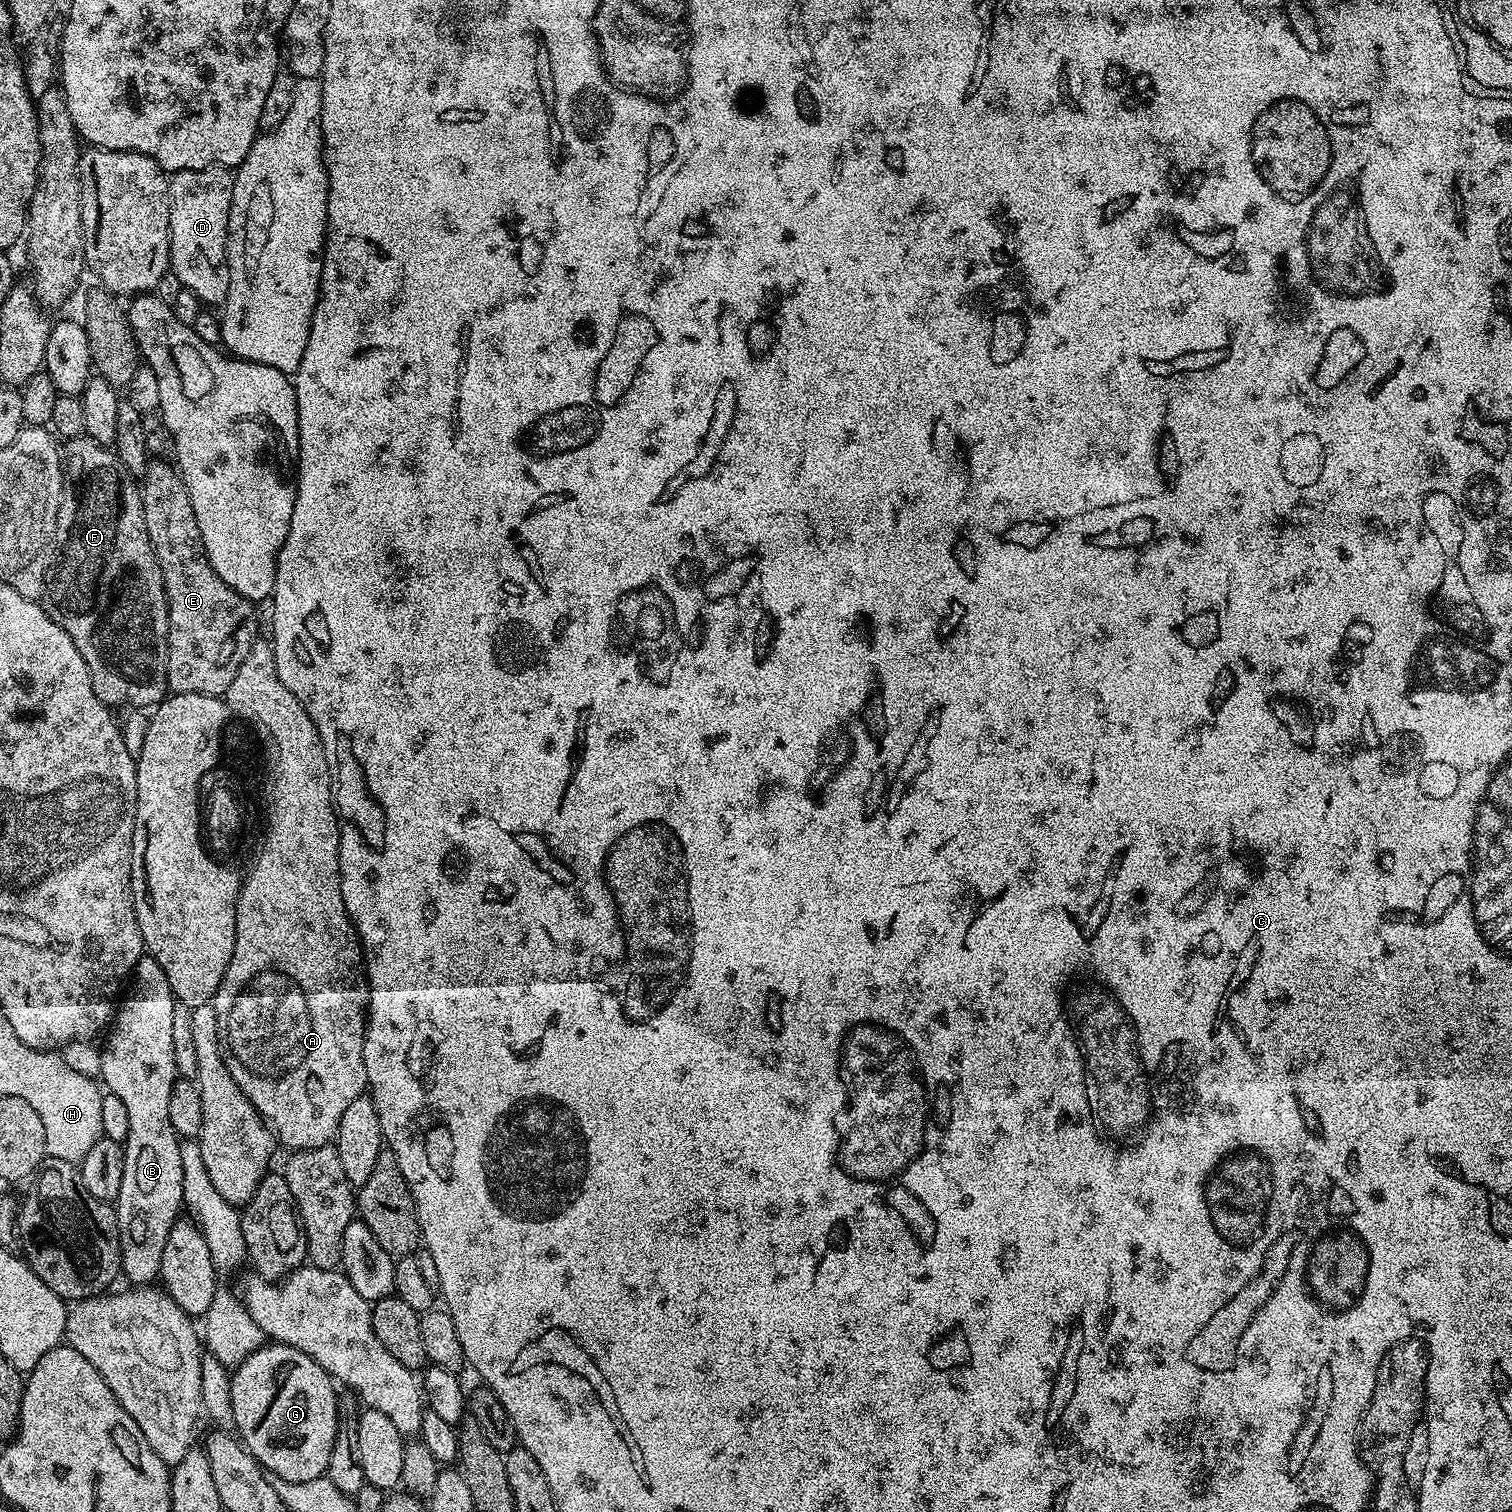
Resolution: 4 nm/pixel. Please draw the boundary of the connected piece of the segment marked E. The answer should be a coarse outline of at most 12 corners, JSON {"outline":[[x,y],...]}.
{"outline":[[179,471],[140,490],[168,599],[168,686],[223,697],[257,605],[210,566]]}

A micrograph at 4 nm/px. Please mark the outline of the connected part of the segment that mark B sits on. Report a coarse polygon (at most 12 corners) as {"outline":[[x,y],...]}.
{"outline":[[136,963],[99,1079],[130,1117],[114,1202],[122,1276],[159,1277],[184,1208],[178,1001]]}

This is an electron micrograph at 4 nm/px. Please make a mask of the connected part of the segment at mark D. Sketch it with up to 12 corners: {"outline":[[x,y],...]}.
{"outline":[[217,166],[168,182],[170,270],[223,305],[232,178]]}

